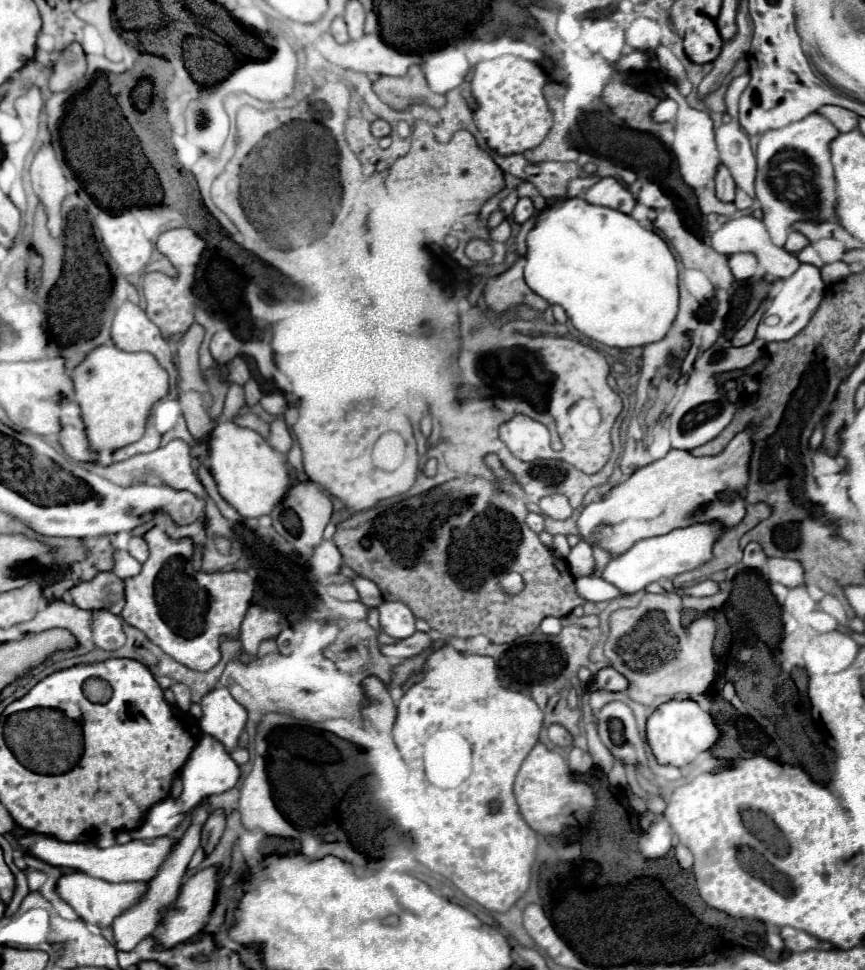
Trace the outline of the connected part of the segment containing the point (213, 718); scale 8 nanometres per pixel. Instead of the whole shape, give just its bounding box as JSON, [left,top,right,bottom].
[200,691,248,751]

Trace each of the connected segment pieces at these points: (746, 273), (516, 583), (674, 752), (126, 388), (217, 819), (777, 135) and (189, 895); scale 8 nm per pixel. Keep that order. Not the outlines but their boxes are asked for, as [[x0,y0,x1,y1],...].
[[728,253,756,279],[500,573,524,593],[648,699,720,767],[72,345,170,451],[200,811,226,855],[756,113,840,245],[156,865,218,949]]

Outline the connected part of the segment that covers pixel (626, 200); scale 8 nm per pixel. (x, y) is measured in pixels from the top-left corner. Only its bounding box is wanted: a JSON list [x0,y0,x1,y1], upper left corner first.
[584,177,636,215]

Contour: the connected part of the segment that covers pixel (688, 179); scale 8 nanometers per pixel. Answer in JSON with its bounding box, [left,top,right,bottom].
[662,81,720,189]

